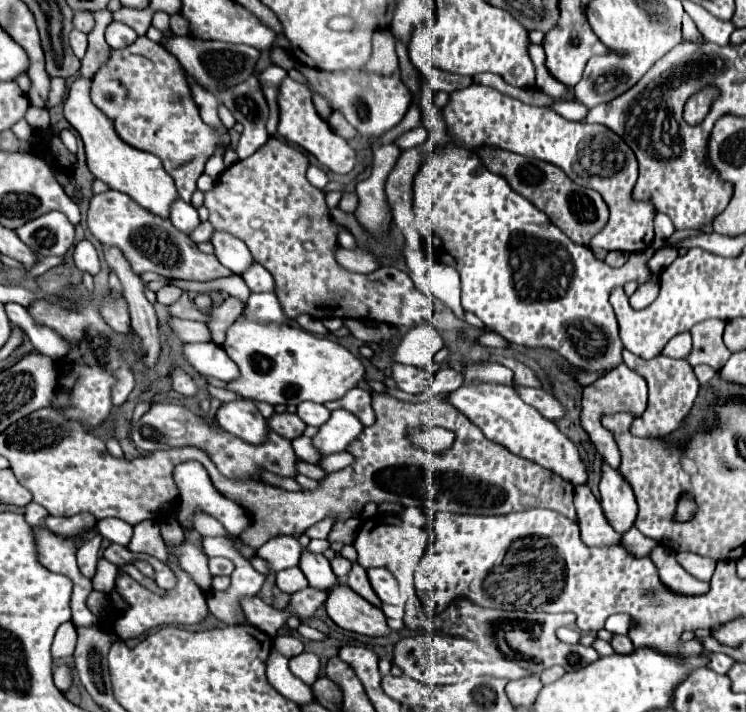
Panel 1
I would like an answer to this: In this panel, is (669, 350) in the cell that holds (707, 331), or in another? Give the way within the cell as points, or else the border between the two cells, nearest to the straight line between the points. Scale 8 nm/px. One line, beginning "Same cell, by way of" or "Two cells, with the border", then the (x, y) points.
Two cells, with the border (686, 359), (686, 357), (688, 357), (688, 355), (690, 355), (690, 353), (692, 352), (691, 331)

